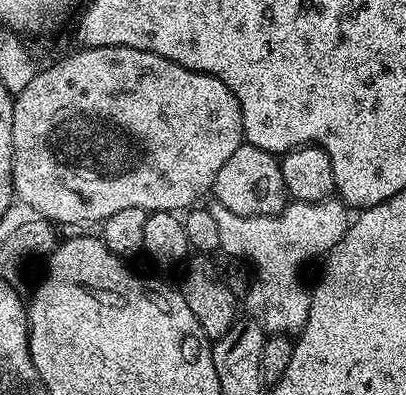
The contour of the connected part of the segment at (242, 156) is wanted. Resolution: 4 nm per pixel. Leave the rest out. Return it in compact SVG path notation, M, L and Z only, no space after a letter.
M247 142L240 144L234 154L218 170L214 185L215 203L243 216L276 216L289 203L286 182L282 182L280 161L275 155Z

